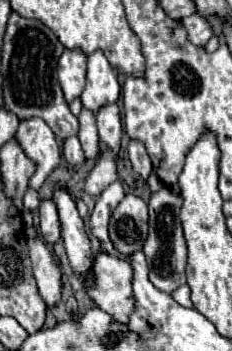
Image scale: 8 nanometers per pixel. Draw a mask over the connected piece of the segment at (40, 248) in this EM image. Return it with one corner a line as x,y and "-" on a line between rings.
27,234
27,246
39,294
45,300
45,304
51,308
61,298
61,270
53,262
53,252
45,246
39,234

